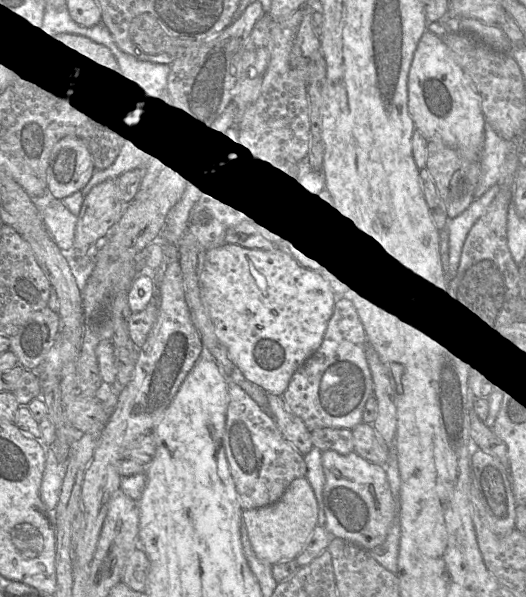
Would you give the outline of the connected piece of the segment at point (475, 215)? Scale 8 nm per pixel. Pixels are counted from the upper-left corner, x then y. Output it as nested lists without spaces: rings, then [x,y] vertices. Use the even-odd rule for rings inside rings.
[[[499,185],[490,187],[481,197],[474,199],[472,204],[459,216],[449,219],[445,231],[449,235],[449,276],[455,276],[466,237],[485,213],[499,191]]]

